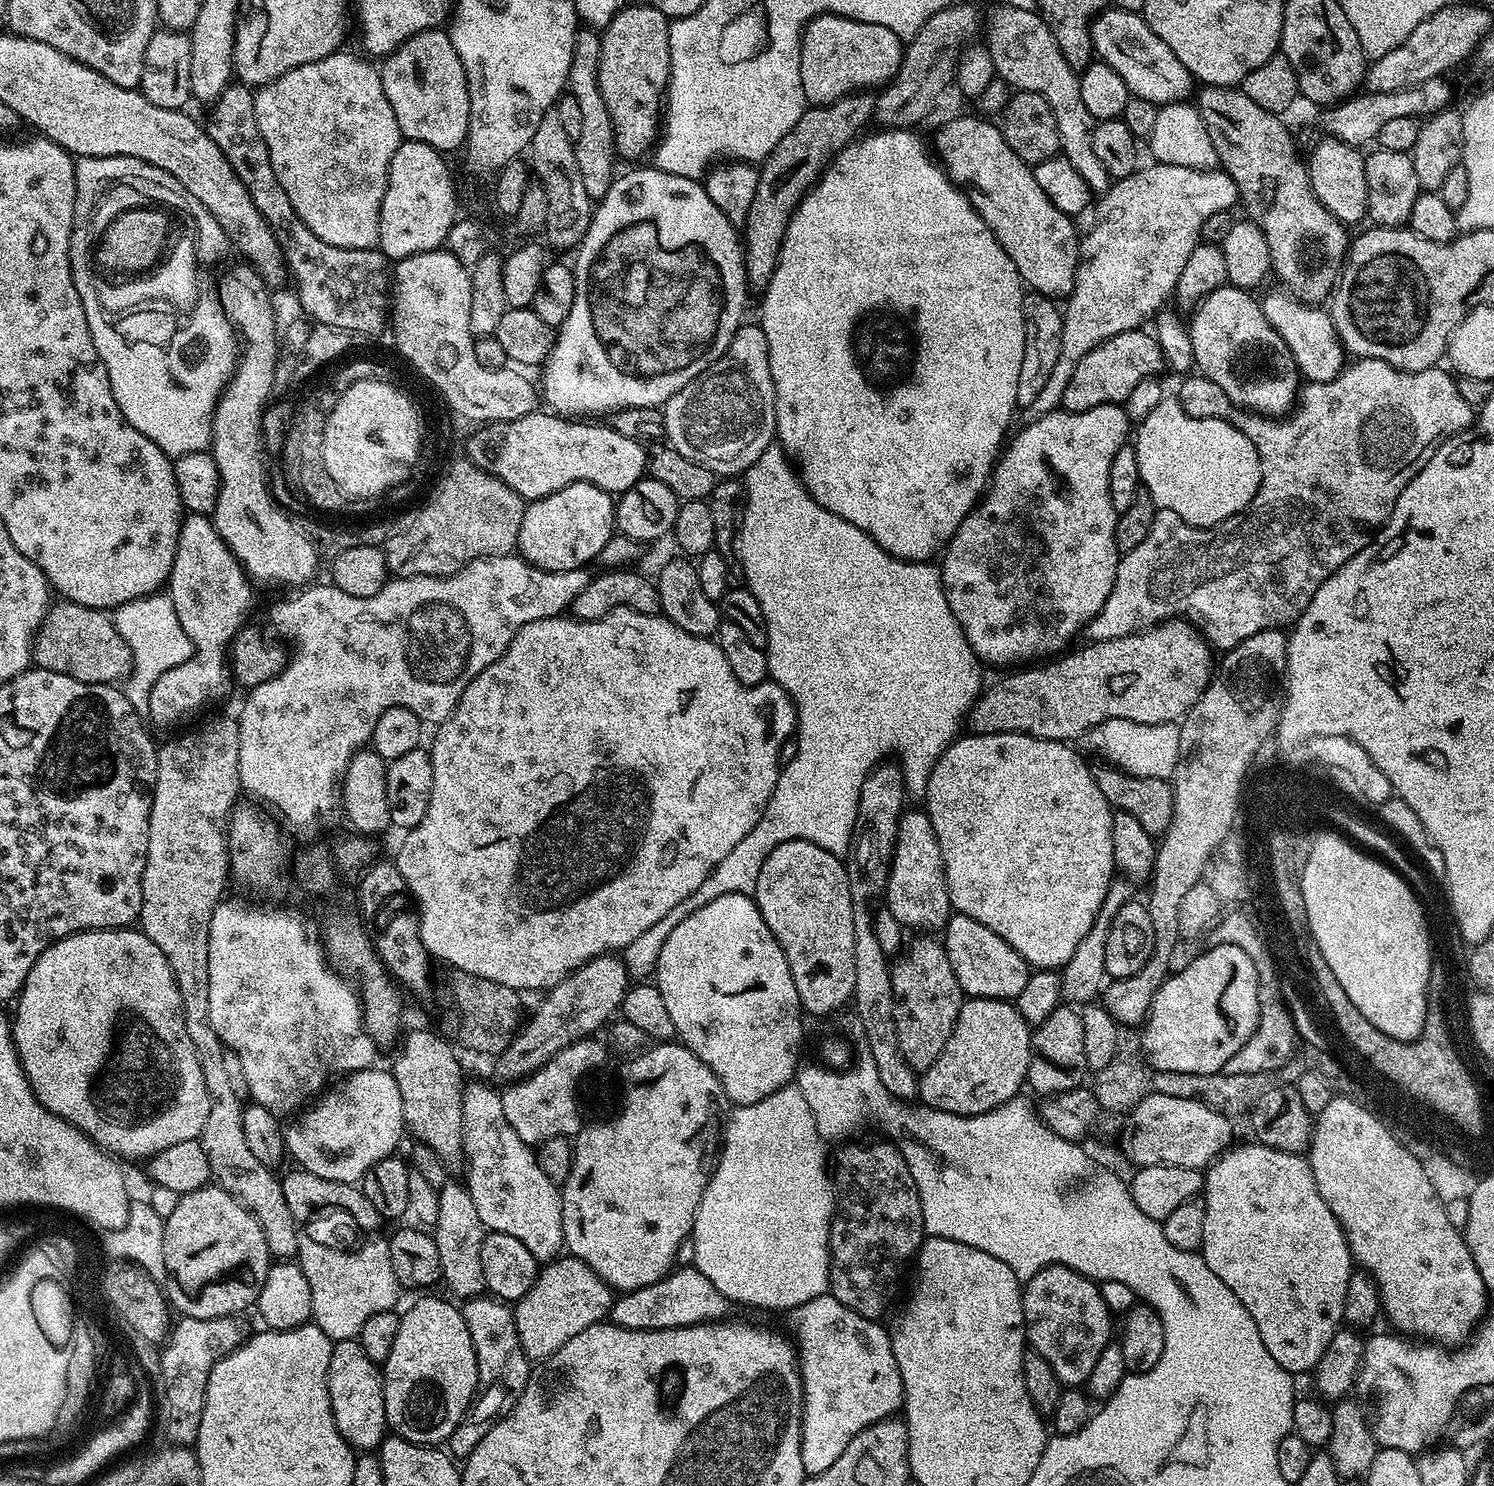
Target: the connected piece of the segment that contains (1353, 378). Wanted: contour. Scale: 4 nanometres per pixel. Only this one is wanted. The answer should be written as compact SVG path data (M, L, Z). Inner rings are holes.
M1360 358L1355 363L1356 365L1353 368L1352 365L1345 367L1336 380L1331 380L1325 384L1305 383L1302 388L1302 400L1304 396L1304 402L1301 404L1296 417L1293 420L1286 421L1285 424L1275 424L1272 421L1275 419L1265 418L1260 414L1249 414L1247 411L1237 408L1230 402L1230 398L1226 398L1226 394L1222 394L1222 386L1218 386L1218 382L1210 382L1210 378L1206 378L1203 374L1188 374L1181 379L1184 381L1180 384L1178 397L1182 410L1191 419L1227 420L1254 444L1261 460L1261 485L1258 486L1253 500L1241 512L1226 518L1212 528L1196 528L1193 525L1188 525L1170 509L1157 510L1154 514L1154 523L1150 526L1150 534L1146 534L1146 539L1140 545L1134 546L1134 550L1121 555L1116 567L1114 586L1110 590L1110 598L1106 598L1100 613L1086 626L1086 632L1092 635L1089 637L1093 641L1113 640L1114 638L1129 636L1132 632L1151 628L1154 624L1173 618L1200 616L1201 622L1204 623L1202 632L1209 645L1216 650L1227 650L1238 646L1246 638L1250 638L1250 634L1258 634L1262 630L1270 630L1271 628L1284 630L1295 625L1296 619L1306 610L1310 598L1314 598L1318 586L1322 586L1322 582L1326 582L1326 578L1333 576L1347 560L1354 558L1354 554L1361 552L1372 541L1372 537L1383 528L1390 518L1402 490L1406 490L1406 486L1422 470L1422 466L1426 466L1426 462L1430 462L1430 458L1434 458L1436 451L1451 436L1457 436L1460 432L1467 432L1474 423L1473 405L1468 404L1466 398L1462 398L1456 380L1453 377L1448 377L1443 372L1443 367L1427 368L1421 372L1404 372L1381 360Z

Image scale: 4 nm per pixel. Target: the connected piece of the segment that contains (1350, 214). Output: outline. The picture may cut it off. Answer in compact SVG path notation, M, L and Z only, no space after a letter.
M1321 135L1321 140L1306 156L1308 177L1314 194L1320 202L1345 226L1353 226L1368 215L1368 187L1364 156L1359 147L1342 142L1336 136Z

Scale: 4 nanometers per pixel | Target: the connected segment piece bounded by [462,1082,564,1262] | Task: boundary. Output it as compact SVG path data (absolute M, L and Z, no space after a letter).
M465 1083L462 1098L463 1159L468 1160L466 1187L489 1233L500 1232L522 1242L538 1262L551 1262L564 1248L561 1189L540 1168L537 1153L517 1138L506 1122L499 1091L484 1084Z

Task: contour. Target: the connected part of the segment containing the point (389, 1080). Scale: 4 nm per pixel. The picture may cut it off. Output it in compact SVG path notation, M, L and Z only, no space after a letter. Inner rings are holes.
M380 1066L364 1068L341 1079L335 1086L329 1087L300 1118L292 1129L287 1129L287 1155L291 1159L293 1156L303 1171L334 1182L356 1184L363 1181L364 1175L374 1165L397 1151L400 1139L406 1136L398 1082L391 1071L384 1069L383 1072Z

